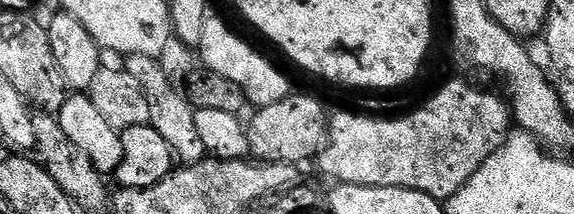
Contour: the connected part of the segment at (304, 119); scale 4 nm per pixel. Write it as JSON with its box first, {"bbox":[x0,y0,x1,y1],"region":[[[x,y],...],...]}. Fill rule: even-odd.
{"bbox":[248,93,328,165],"region":[[[291,93],[285,99],[276,101],[267,107],[259,107],[253,112],[254,120],[248,123],[248,134],[250,137],[250,155],[255,160],[264,163],[292,163],[295,165],[305,164],[305,159],[310,159],[321,152],[328,134],[328,111],[318,99],[310,95],[297,95]]]}

